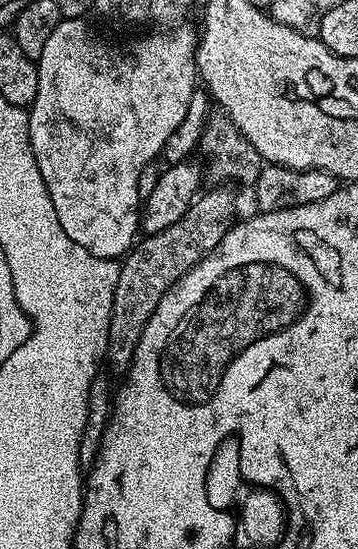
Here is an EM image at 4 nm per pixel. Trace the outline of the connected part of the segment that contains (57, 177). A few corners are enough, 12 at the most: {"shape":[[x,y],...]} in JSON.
{"shape":[[63,18],[30,152],[60,228],[121,259],[199,81],[189,24]]}

